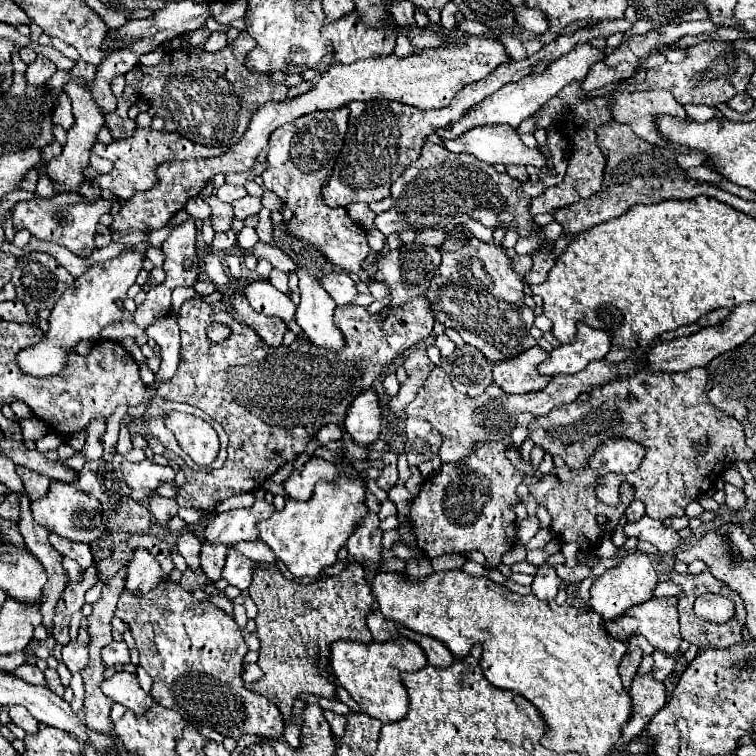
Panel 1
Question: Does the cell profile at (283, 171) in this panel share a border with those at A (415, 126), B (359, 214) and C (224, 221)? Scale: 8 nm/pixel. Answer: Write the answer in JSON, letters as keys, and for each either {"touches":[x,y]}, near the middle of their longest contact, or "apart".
{"A":{"touches":[334,164]},"B":{"touches":[353,220]},"C":"apart"}

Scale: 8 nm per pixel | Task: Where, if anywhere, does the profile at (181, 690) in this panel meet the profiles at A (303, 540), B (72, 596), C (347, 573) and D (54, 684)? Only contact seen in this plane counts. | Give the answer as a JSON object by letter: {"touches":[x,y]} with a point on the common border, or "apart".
{"A":"apart","B":"apart","C":{"touches":[270,701]},"D":"apart"}

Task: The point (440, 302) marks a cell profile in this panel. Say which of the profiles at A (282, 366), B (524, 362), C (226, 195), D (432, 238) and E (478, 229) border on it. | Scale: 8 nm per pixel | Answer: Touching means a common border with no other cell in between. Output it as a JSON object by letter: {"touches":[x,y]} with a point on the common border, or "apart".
{"A":{"touches":[430,307]},"B":{"touches":[514,356]},"C":"apart","D":{"touches":[446,238]},"E":{"touches":[475,237]}}

